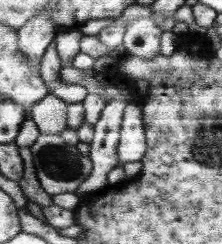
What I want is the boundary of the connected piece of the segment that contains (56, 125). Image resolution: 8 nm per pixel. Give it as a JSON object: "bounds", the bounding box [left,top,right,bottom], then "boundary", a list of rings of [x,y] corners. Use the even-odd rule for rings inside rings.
{"bounds":[32,94,70,134],"boundary":[[[54,94],[32,108],[32,117],[43,134],[58,134],[70,128],[70,108],[66,100]]]}

